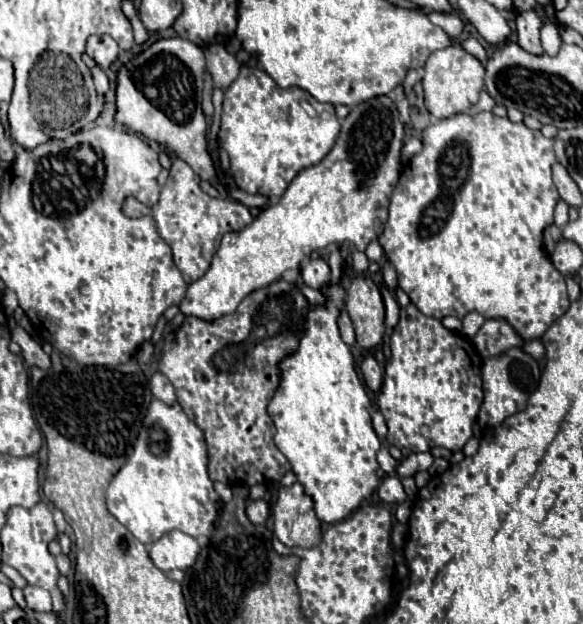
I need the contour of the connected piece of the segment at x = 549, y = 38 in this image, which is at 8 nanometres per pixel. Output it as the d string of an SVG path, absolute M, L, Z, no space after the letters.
M543 25L541 29L541 45L545 49L547 55L557 55L559 47L561 47L561 37L559 37L559 31L555 25Z

